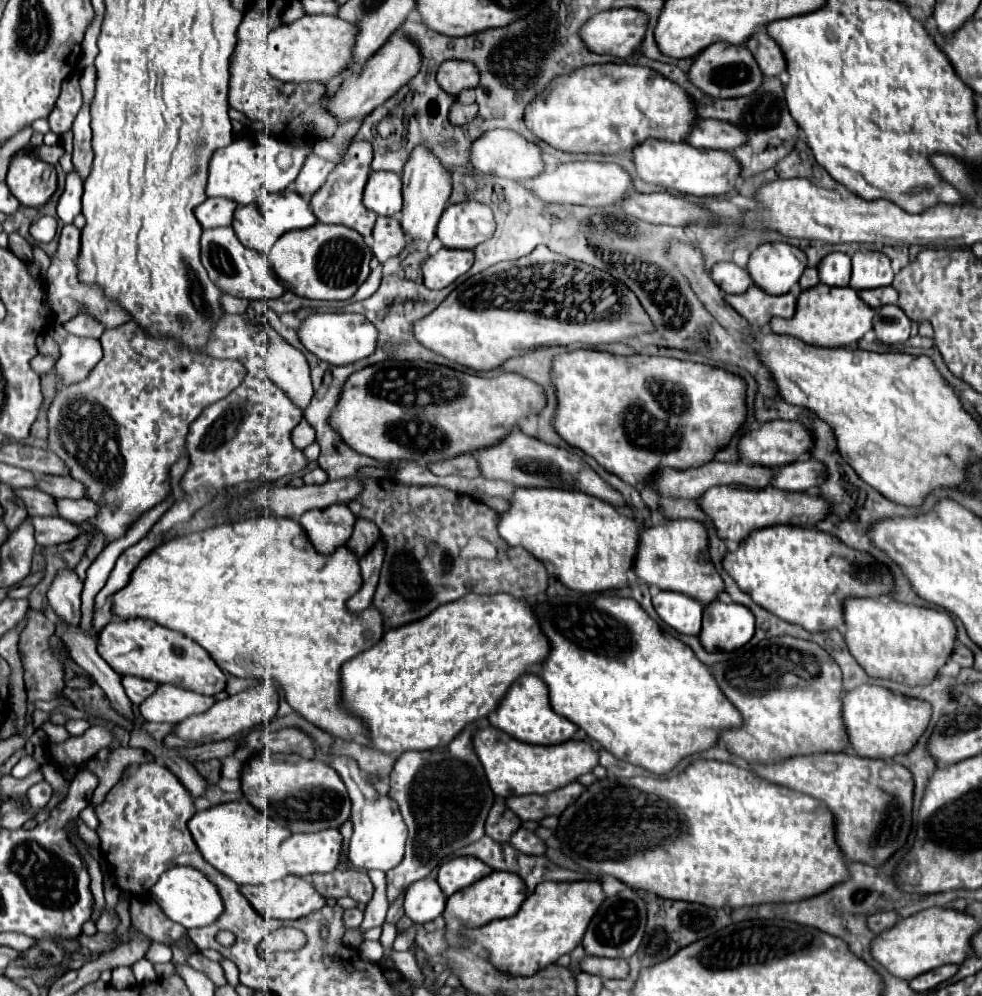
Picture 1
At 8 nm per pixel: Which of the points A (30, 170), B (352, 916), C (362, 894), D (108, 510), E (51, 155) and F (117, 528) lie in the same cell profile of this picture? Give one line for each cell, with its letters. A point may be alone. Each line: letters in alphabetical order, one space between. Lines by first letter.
A
B
C
D F
E

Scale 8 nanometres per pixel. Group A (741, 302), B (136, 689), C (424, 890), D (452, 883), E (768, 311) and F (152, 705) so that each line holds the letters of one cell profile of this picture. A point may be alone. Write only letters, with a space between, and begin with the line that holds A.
A E
B
C
D
F

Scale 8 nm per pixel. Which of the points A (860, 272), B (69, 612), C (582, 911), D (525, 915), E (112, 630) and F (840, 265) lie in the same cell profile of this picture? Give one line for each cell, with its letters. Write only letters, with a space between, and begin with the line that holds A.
A
B
C D
E
F

